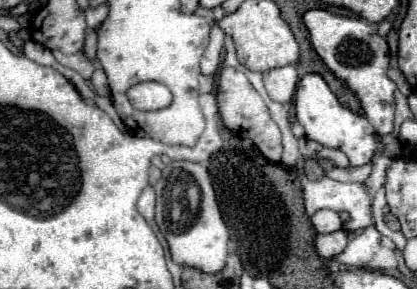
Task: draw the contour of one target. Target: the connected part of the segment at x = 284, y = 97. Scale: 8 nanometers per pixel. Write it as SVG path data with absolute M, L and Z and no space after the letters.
M292 65L278 67L264 73L264 87L272 101L290 103L298 85L298 71Z

